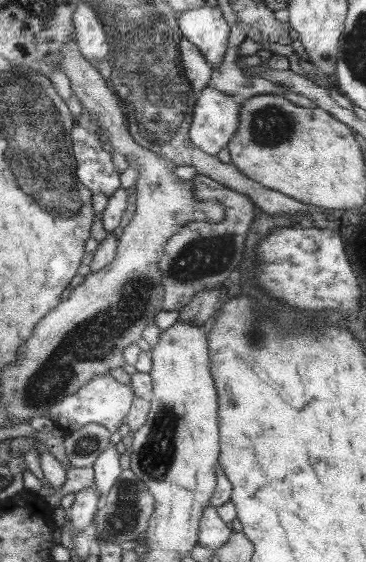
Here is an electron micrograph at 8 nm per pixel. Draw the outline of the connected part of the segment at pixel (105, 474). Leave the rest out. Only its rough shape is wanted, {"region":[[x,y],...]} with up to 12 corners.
{"region":[[114,444],[94,460],[93,488],[100,500],[120,475]]}

